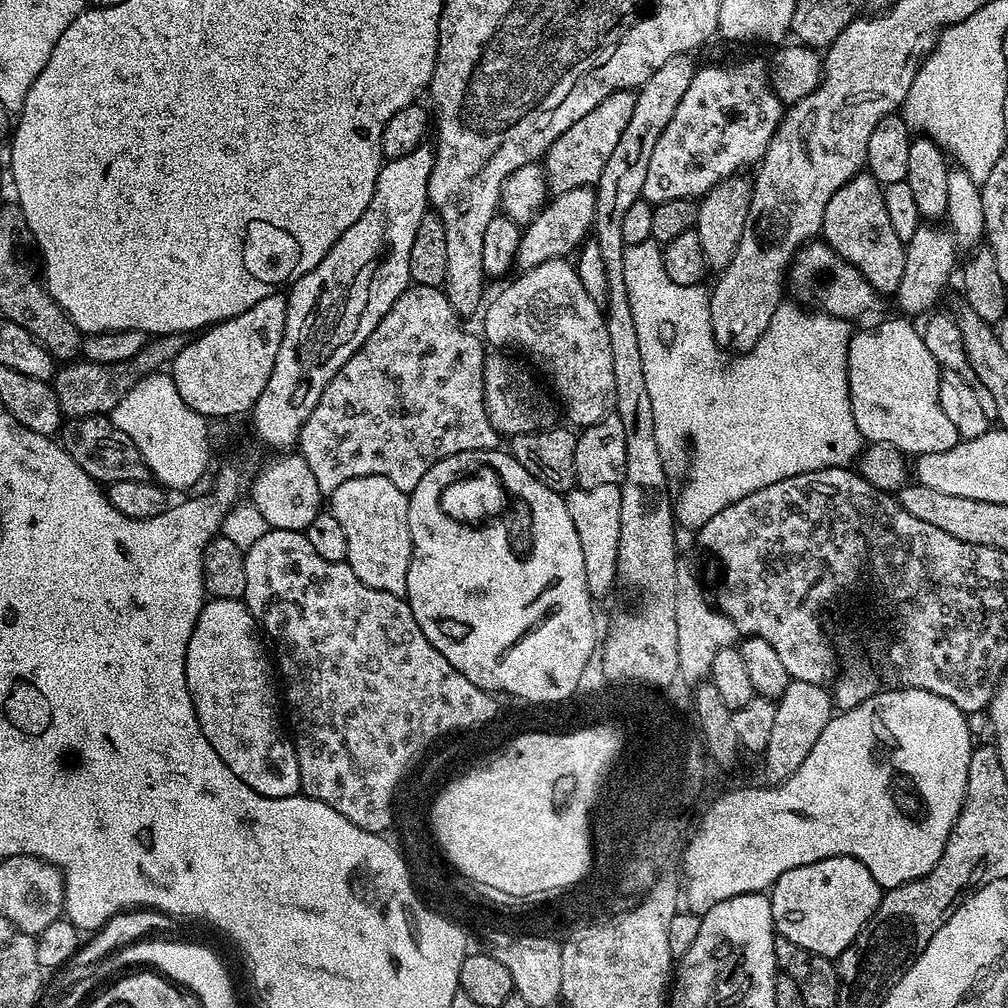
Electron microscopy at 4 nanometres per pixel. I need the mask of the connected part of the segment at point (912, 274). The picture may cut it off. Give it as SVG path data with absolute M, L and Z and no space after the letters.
M932 222L921 223L920 228L914 230L914 238L906 242L904 250L906 263L903 267L902 282L894 294L894 300L903 311L901 313L910 318L917 318L916 316L920 314L927 315L935 309L933 307L942 292L942 286L947 284L955 266L956 269L958 266L956 239L947 227L936 227L940 226Z

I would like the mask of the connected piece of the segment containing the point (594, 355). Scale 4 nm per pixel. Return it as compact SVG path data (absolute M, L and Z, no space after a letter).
M567 259L547 260L519 274L521 276L517 280L509 279L509 284L492 301L487 301L482 312L485 332L483 335L500 336L504 344L517 344L518 347L525 348L544 367L549 380L547 383L550 388L552 383L551 391L558 400L560 395L559 403L562 405L563 415L564 412L568 415L567 423L580 430L589 428L594 422L609 415L616 403L614 357L610 354L610 340L613 336L606 334L601 305L596 304L594 298L586 294L586 290L582 290L582 282L578 282L575 267Z

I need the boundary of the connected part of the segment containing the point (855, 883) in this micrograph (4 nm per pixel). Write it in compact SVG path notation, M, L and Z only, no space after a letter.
M827 856L818 862L786 870L770 889L772 920L779 935L819 956L839 958L855 942L856 935L878 910L882 889L870 870L853 856Z

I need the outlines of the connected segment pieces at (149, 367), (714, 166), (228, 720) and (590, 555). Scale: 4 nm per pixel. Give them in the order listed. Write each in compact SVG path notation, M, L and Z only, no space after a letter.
M170 332L165 336L152 336L144 348L138 350L138 354L134 354L134 358L124 362L99 364L87 358L80 358L57 367L50 383L56 392L61 413L68 418L111 414L114 406L118 406L118 402L126 398L126 394L143 376L167 369L172 359L187 346L188 342L189 337L185 333Z
M758 58L738 60L733 66L706 66L691 78L679 97L678 109L650 154L649 169L643 183L642 198L653 206L668 201L699 199L717 182L737 175L742 168L757 165L786 110L772 86L767 61Z
M209 599L198 614L194 634L190 634L190 646L186 650L186 682L192 695L196 717L202 726L202 734L206 734L210 746L218 750L218 758L222 758L222 762L226 762L226 766L230 766L230 770L234 770L234 774L238 774L238 778L242 778L242 782L246 782L246 786L250 786L258 794L270 798L286 798L300 792L298 758L295 743L289 737L288 740L284 737L286 724L285 721L284 724L280 721L282 700L278 695L278 680L274 675L269 649L262 636L260 641L259 635L261 633L257 622L243 599Z
M620 485L594 486L593 488L575 487L567 493L570 518L574 522L574 530L578 534L578 542L582 542L582 562L586 562L586 586L593 601L600 599L612 588L612 583L617 583L616 559L618 558L618 546L620 545L620 515L622 514L622 494Z

